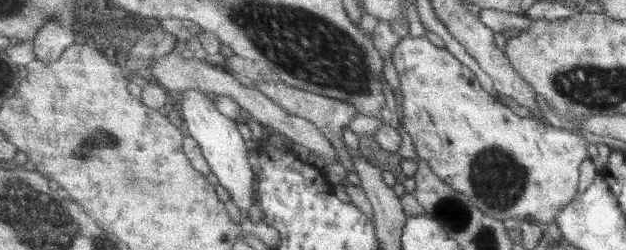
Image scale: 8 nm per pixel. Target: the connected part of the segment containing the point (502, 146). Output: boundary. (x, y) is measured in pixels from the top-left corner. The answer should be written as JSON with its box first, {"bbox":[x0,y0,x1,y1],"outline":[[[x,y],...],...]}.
{"bbox":[394,34,588,224],"outline":[[[426,34],[403,38],[395,48],[394,63],[398,68],[403,96],[402,125],[411,135],[417,153],[431,164],[445,182],[466,193],[473,203],[499,220],[533,220],[551,224],[577,195],[579,166],[588,157],[588,141],[580,132],[564,126],[558,129],[539,121],[519,116],[501,103],[498,95],[483,89],[481,79],[463,65],[449,49],[435,45]]]}

